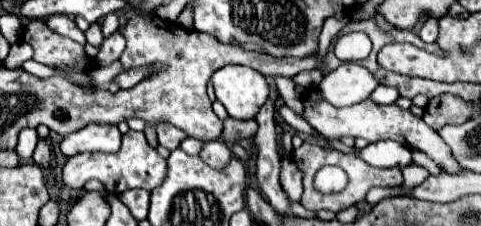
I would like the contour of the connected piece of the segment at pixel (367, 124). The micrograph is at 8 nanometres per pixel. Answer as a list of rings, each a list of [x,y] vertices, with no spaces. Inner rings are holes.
[[[313,88],[309,92],[303,94],[303,118],[325,138],[333,140],[333,138],[341,138],[341,136],[351,136],[351,138],[365,138],[367,142],[379,142],[379,140],[395,140],[399,144],[403,144],[409,150],[419,150],[423,154],[427,154],[443,172],[447,174],[461,174],[465,172],[465,168],[457,162],[457,158],[453,156],[449,144],[433,130],[429,128],[421,118],[413,116],[409,110],[403,110],[395,104],[389,106],[381,106],[381,104],[371,104],[371,100],[363,100],[359,104],[347,106],[347,108],[335,108],[331,104],[327,104],[319,92]]]

